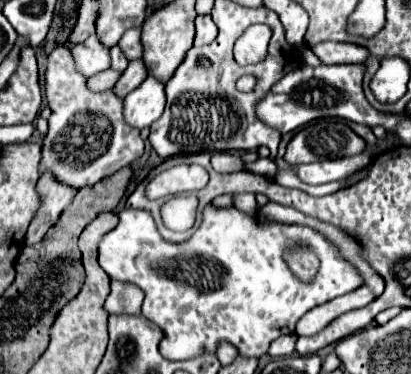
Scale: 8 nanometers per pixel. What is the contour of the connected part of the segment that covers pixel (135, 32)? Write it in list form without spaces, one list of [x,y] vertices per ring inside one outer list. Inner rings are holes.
[[[134,27],[130,29],[128,33],[124,33],[124,37],[120,39],[120,47],[124,51],[124,55],[128,59],[136,59],[136,57],[142,57],[142,41],[140,41],[140,35],[142,35],[142,29],[140,27]]]

